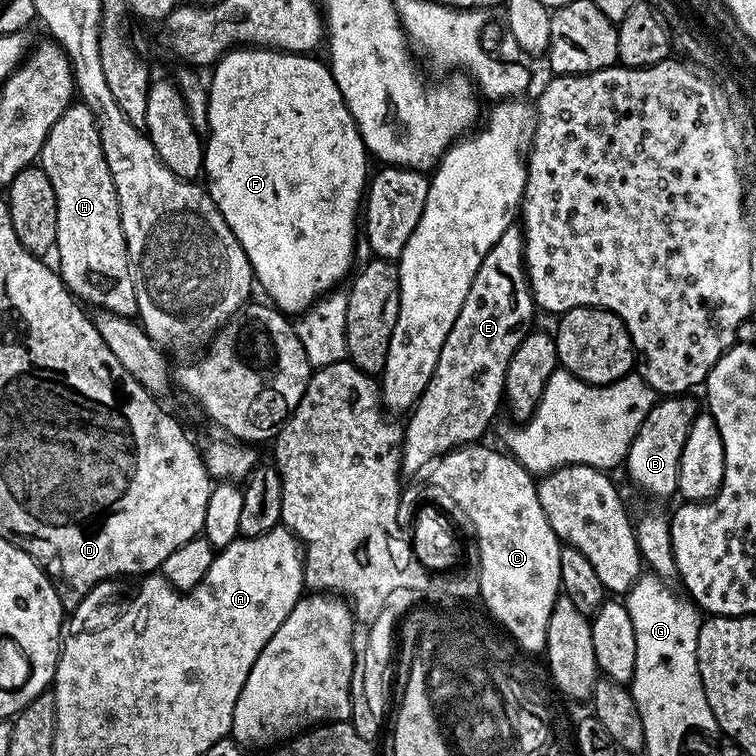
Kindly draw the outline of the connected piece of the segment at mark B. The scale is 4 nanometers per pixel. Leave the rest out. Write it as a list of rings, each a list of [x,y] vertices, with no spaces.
[[[672,394],[667,398],[657,399],[630,446],[626,457],[628,476],[648,496],[664,500],[667,496],[677,495],[676,483],[682,446],[686,442],[692,420],[698,415],[698,408],[690,397],[688,394]]]

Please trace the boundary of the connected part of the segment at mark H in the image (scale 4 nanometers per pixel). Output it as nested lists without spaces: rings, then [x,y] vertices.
[[[73,102],[54,122],[50,134],[40,151],[39,168],[50,178],[57,198],[58,226],[54,256],[60,259],[58,271],[69,292],[81,302],[93,304],[93,309],[106,312],[117,312],[119,316],[135,317],[138,312],[138,301],[134,282],[130,278],[128,265],[128,239],[122,230],[120,203],[114,190],[106,158],[102,154],[102,142],[98,134],[96,119],[90,109],[82,102]]]

